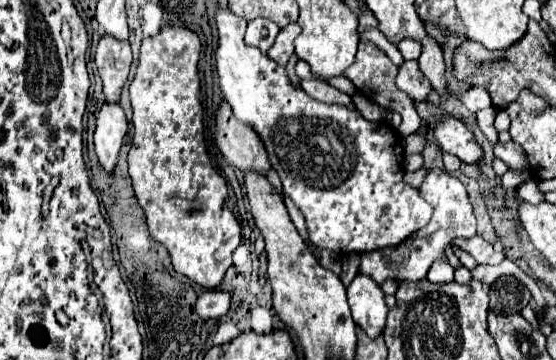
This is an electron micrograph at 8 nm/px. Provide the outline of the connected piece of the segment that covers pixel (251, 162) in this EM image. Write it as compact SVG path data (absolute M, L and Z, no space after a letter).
M223 102L217 112L215 142L223 152L225 160L241 172L259 172L267 176L267 172L271 170L263 142L251 128L235 120L227 102Z

